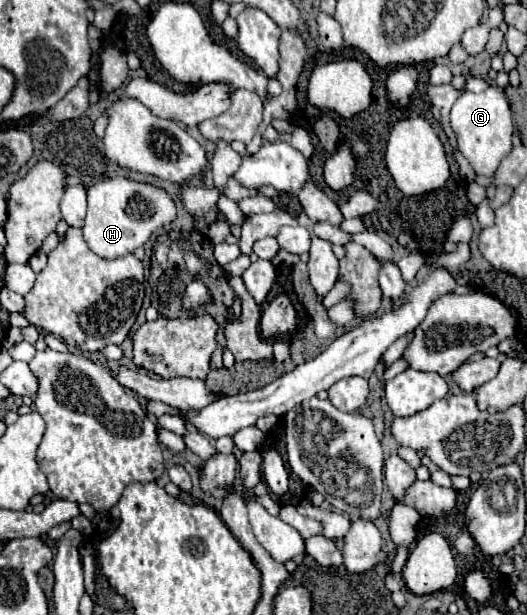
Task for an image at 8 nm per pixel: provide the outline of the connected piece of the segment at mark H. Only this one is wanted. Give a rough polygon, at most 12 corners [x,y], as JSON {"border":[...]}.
{"border":[[128,178],[87,188],[82,232],[118,258],[176,216],[174,200]]}

